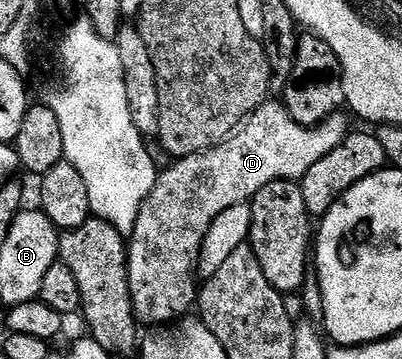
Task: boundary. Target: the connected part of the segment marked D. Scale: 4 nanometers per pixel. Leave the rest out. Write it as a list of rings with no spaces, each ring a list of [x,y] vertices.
[[[267,100],[251,117],[243,121],[229,137],[225,137],[219,145],[214,145],[204,153],[177,158],[165,170],[159,172],[154,181],[148,199],[140,207],[140,215],[136,215],[134,229],[128,235],[126,250],[126,270],[130,280],[130,299],[134,308],[134,316],[146,327],[165,327],[195,308],[198,299],[199,282],[196,280],[198,256],[206,238],[206,232],[228,211],[228,207],[245,205],[253,201],[260,187],[268,187],[273,181],[301,182],[308,167],[312,167],[324,155],[330,154],[352,131],[351,118],[339,111],[324,119],[318,125],[301,125],[292,119],[286,106],[277,100]]]

